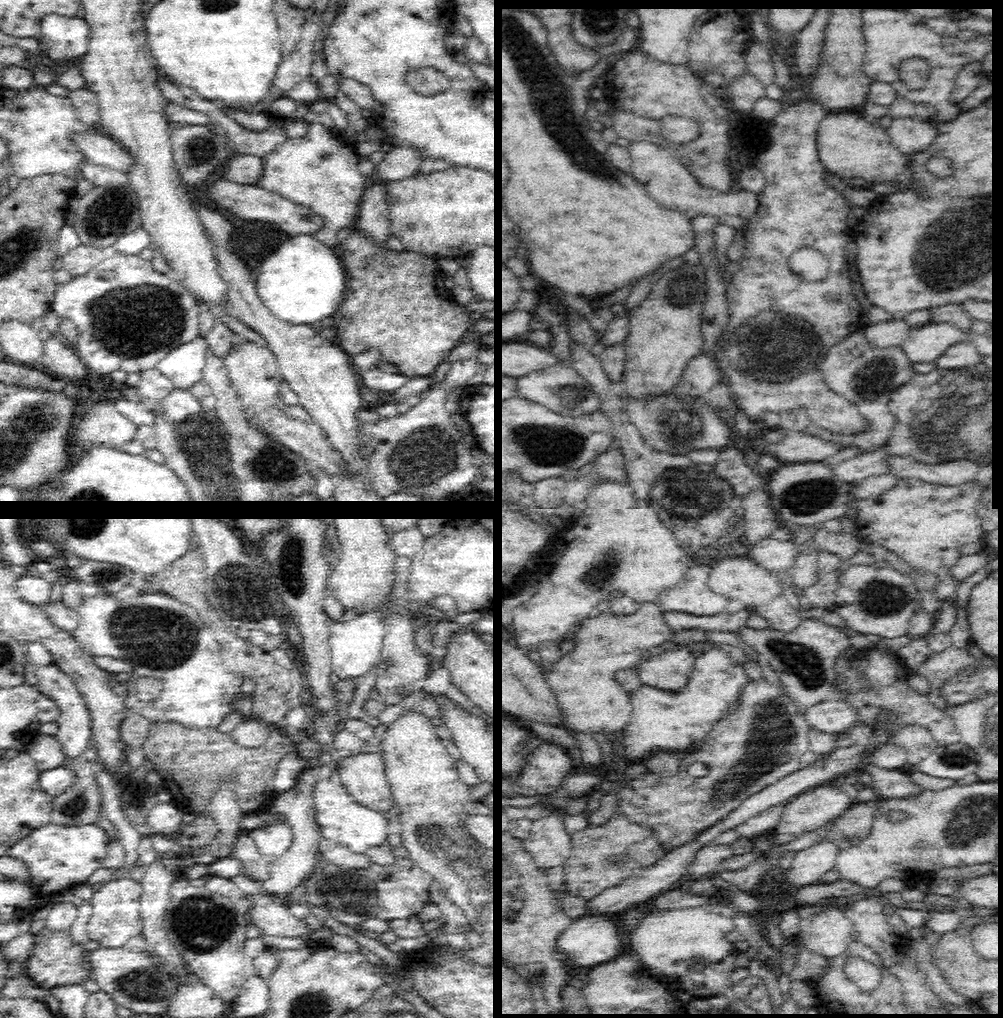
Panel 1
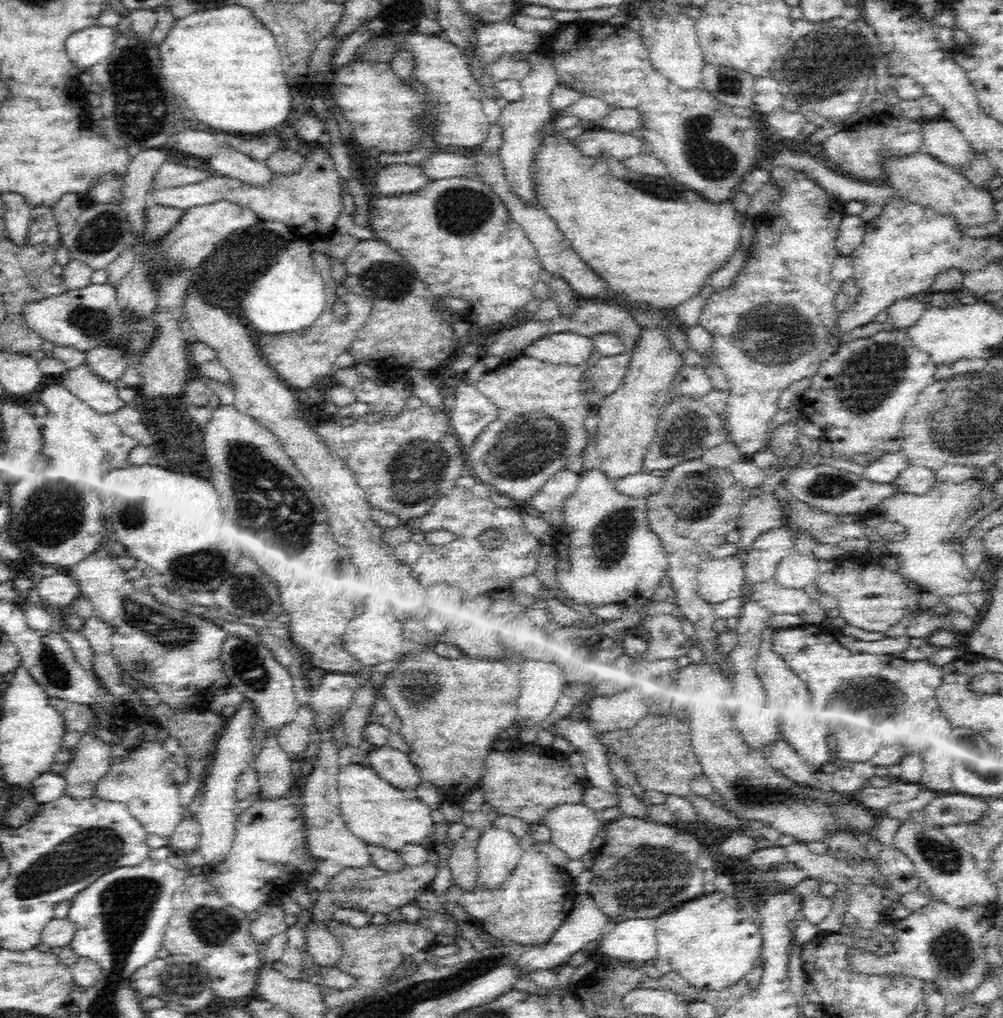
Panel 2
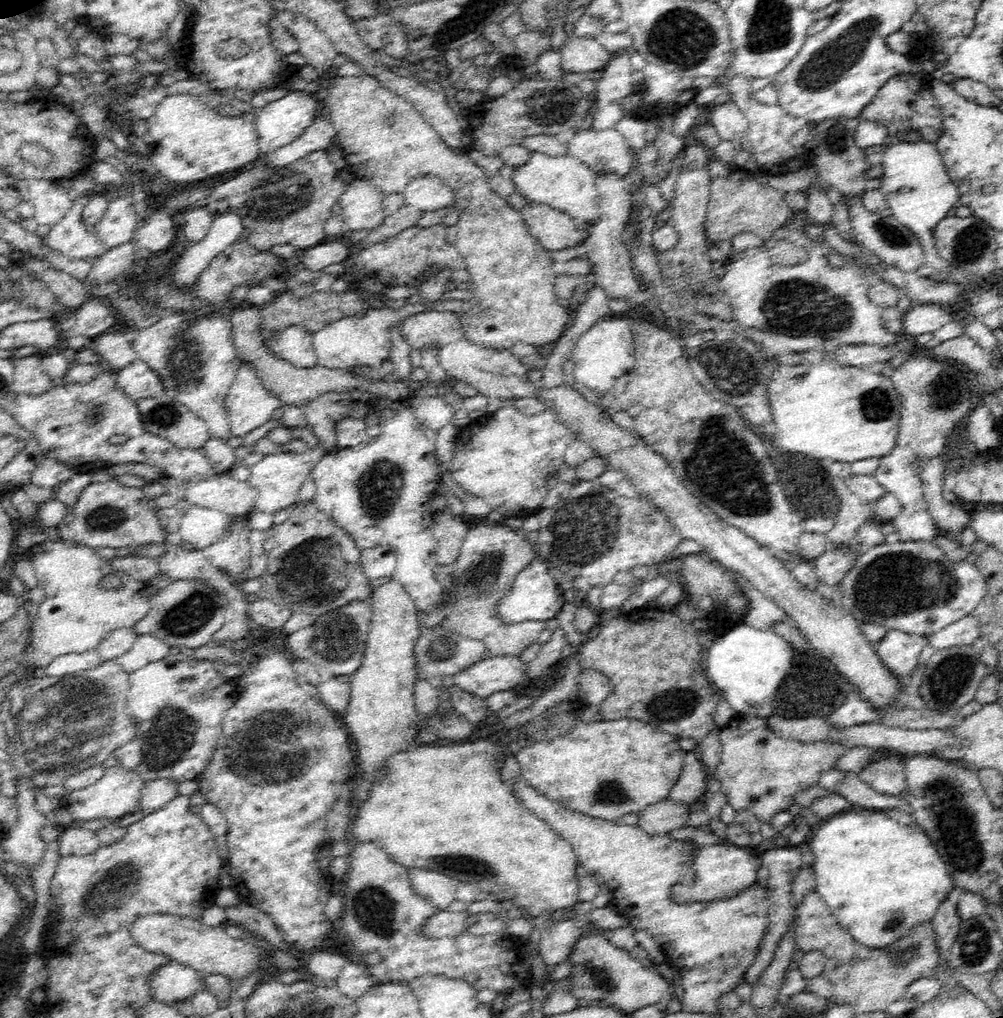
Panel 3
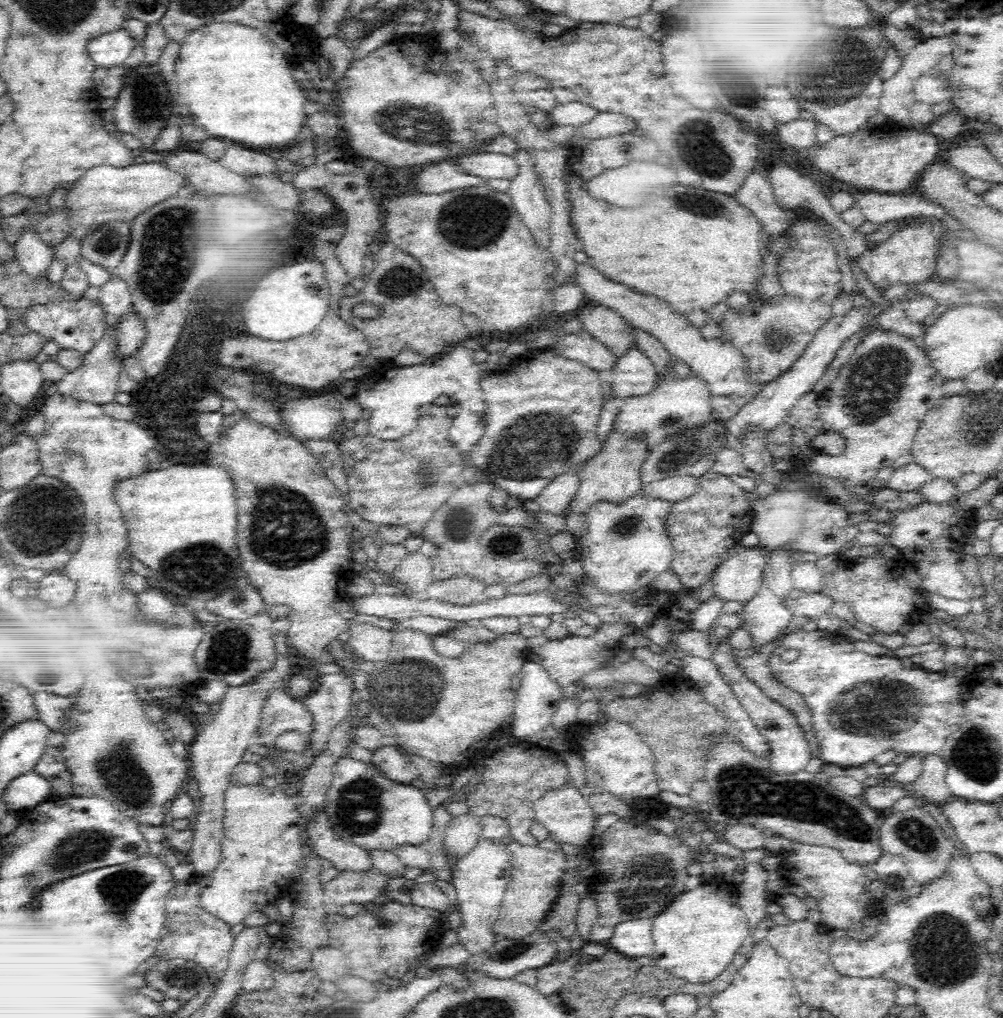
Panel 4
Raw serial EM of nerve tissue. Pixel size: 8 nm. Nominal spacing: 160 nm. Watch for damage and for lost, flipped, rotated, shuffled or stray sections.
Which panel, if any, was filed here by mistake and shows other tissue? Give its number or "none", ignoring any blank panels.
none

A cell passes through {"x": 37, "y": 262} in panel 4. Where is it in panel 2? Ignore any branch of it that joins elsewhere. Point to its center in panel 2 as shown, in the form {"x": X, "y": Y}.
{"x": 18, "y": 213}

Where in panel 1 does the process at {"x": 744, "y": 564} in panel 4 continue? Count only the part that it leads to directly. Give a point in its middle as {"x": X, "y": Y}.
{"x": 693, "y": 595}

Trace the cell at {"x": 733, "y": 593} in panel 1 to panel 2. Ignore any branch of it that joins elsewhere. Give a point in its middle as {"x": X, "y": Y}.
{"x": 781, "y": 601}

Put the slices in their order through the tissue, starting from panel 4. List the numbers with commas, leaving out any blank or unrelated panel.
4, 2, 3, 1

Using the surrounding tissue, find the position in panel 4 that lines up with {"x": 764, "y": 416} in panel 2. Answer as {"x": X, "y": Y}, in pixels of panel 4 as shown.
{"x": 772, "y": 418}

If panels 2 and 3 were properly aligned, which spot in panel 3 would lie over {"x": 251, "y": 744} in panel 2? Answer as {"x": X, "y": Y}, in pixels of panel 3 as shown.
{"x": 692, "y": 217}

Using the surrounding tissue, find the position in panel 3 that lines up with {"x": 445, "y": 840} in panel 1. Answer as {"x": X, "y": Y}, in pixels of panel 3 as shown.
{"x": 465, "y": 187}

